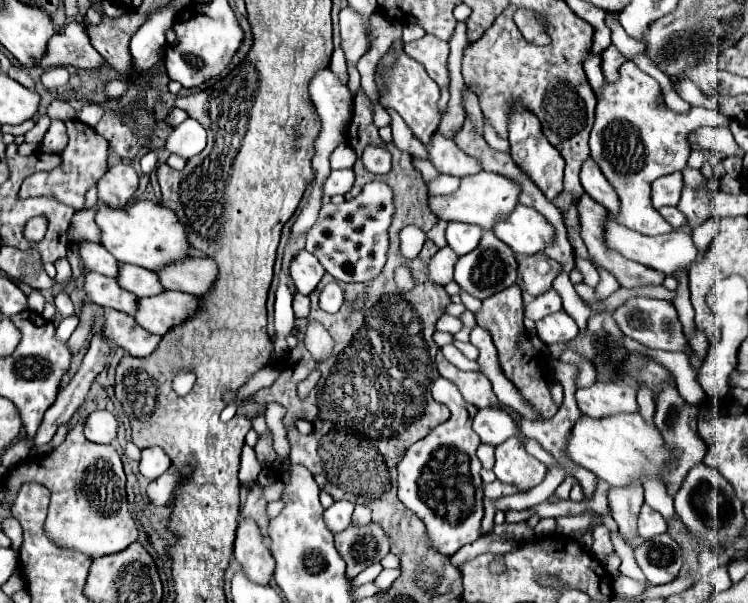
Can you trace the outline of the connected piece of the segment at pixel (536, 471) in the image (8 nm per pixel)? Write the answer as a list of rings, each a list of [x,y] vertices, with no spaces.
[[[509,438],[495,448],[493,472],[501,482],[513,484],[519,492],[529,492],[545,478],[545,464],[527,454],[523,442]]]

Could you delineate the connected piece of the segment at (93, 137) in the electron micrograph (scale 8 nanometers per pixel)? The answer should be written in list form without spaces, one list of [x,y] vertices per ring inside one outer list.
[[[67,120],[67,136],[69,136],[69,144],[67,148],[61,152],[61,166],[49,170],[49,172],[35,172],[31,176],[27,176],[21,184],[21,196],[29,198],[29,196],[53,196],[59,202],[75,208],[75,210],[83,210],[85,206],[85,192],[97,184],[97,180],[107,172],[107,140],[99,134],[95,134],[95,130],[79,120]]]

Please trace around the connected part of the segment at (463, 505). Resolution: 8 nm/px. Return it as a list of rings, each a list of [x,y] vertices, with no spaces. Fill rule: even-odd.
[[[441,376],[433,382],[431,392],[437,402],[451,410],[451,418],[405,452],[397,466],[397,494],[427,526],[429,546],[441,556],[453,556],[461,546],[475,542],[481,536],[483,482],[479,476],[481,460],[475,454],[479,436],[471,428],[478,409],[465,402],[457,386]]]

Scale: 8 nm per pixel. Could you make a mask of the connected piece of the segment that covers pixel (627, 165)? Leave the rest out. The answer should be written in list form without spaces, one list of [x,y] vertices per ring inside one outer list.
[[[625,62],[619,68],[617,82],[605,82],[597,98],[595,108],[595,126],[589,138],[591,158],[599,164],[601,172],[615,188],[621,212],[615,218],[619,224],[641,232],[647,236],[656,236],[671,232],[669,222],[651,206],[651,184],[655,178],[683,170],[689,158],[687,130],[695,126],[729,126],[727,120],[717,110],[703,106],[691,106],[689,112],[673,112],[661,98],[661,88],[657,80],[633,62]]]

